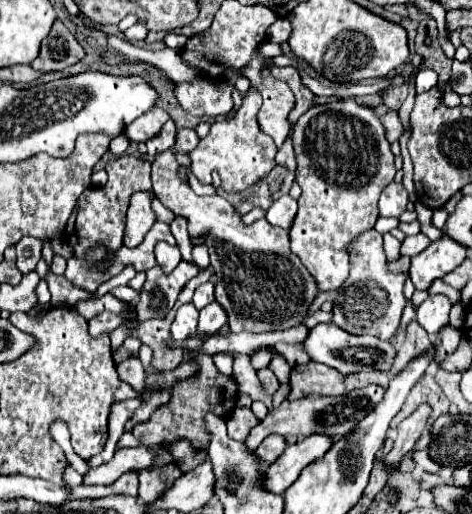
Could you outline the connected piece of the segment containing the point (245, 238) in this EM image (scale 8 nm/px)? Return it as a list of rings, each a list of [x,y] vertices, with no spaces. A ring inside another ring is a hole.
[[[166,150],[156,156],[152,162],[152,190],[156,198],[172,210],[176,216],[184,216],[188,220],[188,232],[192,238],[196,234],[206,236],[206,244],[210,250],[210,264],[214,268],[216,286],[214,286],[214,298],[224,308],[228,316],[228,326],[232,332],[270,332],[270,330],[286,330],[292,326],[298,326],[302,318],[308,316],[308,308],[312,300],[316,298],[316,282],[312,276],[308,276],[308,270],[300,264],[300,260],[290,252],[290,238],[288,230],[280,230],[276,226],[270,226],[266,218],[260,218],[252,224],[242,224],[240,214],[234,210],[234,206],[220,198],[220,196],[196,196],[188,182],[184,182],[178,174],[180,166],[176,162],[176,156]]]

